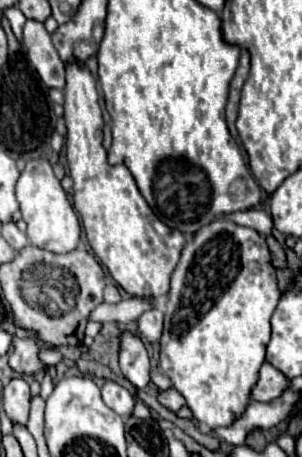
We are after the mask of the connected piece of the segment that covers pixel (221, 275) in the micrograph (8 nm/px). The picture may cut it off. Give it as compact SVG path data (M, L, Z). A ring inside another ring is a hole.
M214 220L186 242L172 274L158 362L200 424L208 428L232 426L238 412L242 414L250 404L258 370L264 364L266 344L270 342L270 316L278 300L280 290L276 270L270 264L270 252L266 240L254 228L238 226L232 220Z

